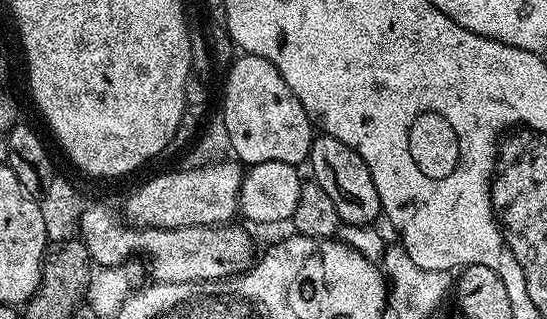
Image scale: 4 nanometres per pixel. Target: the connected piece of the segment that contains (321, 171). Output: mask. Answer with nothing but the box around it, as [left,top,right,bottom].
[307,134,382,224]

